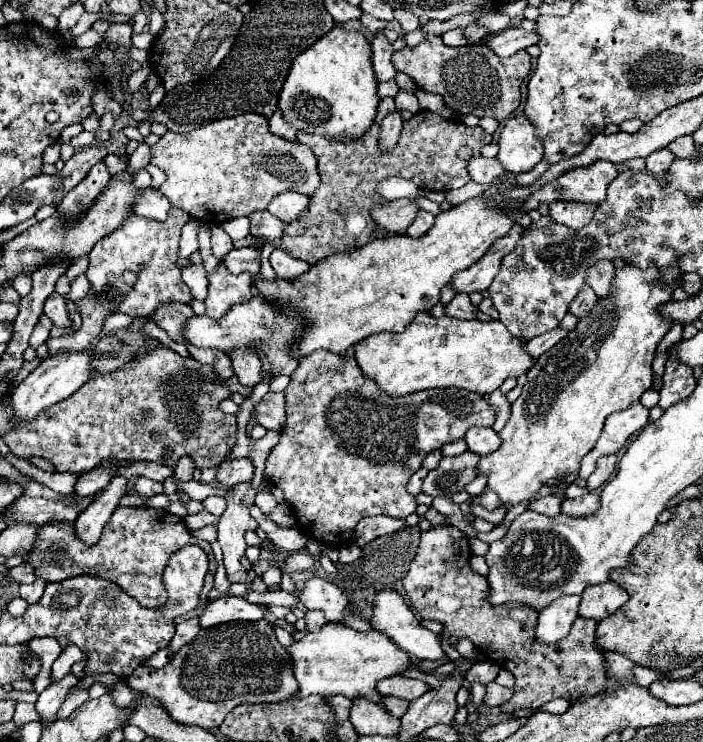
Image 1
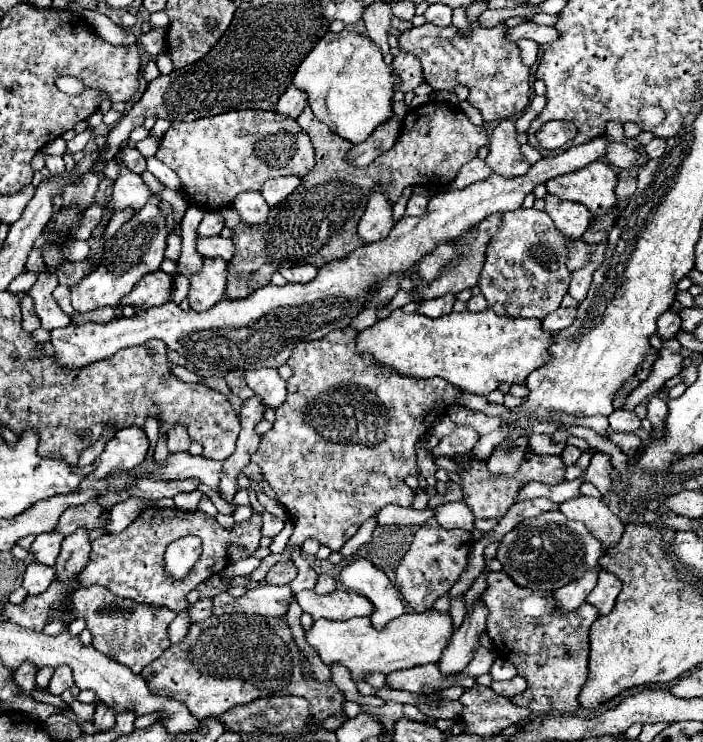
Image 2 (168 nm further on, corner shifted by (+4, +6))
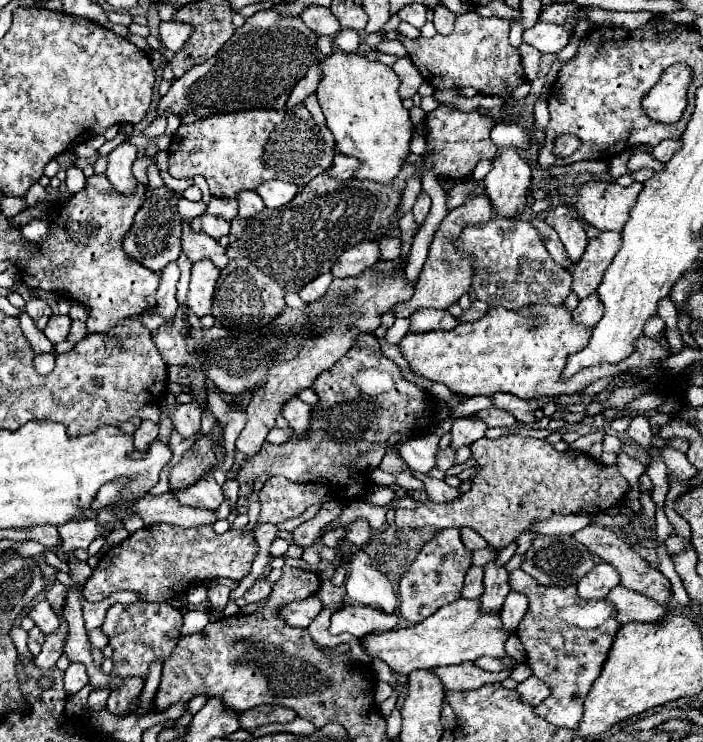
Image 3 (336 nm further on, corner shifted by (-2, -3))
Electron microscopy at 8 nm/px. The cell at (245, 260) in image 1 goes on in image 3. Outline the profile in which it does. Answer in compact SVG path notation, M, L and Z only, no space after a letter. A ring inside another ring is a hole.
M189 224L183 226L183 252L187 254L187 258L191 262L209 258L213 264L217 264L217 268L225 268L227 262L229 262L227 256L225 256L225 248L223 246L219 246L205 232L193 232L189 228Z

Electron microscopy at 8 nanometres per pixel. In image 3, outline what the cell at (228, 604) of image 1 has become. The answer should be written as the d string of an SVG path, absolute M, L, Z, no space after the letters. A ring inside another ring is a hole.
M311 596L307 600L291 602L291 604L283 606L281 618L295 628L307 628L321 610L323 610L323 602L317 596Z

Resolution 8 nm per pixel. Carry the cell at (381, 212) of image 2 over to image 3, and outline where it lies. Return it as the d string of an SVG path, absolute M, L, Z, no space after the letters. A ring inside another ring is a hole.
M365 240L335 260L331 266L331 274L337 278L347 278L347 276L359 276L363 270L371 268L377 262L379 256L379 244L377 240Z

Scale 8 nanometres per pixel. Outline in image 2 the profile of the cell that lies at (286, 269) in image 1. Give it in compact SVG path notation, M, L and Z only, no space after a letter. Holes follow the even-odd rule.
M283 265L279 273L291 283L307 283L317 275L315 265Z

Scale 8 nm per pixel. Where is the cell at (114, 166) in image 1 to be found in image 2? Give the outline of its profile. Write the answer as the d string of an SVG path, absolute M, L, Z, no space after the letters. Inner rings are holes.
M121 147L119 159L133 173L143 173L145 171L145 159L143 159L143 155L137 149L133 149L133 147Z

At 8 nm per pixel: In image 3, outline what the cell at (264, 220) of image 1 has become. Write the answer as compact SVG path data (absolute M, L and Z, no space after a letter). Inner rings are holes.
M253 190L239 192L239 196L235 200L239 204L239 216L241 218L253 218L253 216L257 216L265 208L263 200L259 200L259 194L253 192Z

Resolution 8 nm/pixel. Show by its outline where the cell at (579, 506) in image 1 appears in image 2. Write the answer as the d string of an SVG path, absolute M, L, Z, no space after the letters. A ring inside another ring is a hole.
M579 495L561 503L559 509L567 519L585 523L587 529L605 543L605 547L613 547L621 539L623 523L601 499Z

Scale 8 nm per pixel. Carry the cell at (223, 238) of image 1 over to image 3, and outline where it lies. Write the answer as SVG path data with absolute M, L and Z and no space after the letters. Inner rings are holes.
M201 216L201 226L203 226L203 232L209 234L211 238L221 238L221 236L227 236L229 234L229 222L221 216Z

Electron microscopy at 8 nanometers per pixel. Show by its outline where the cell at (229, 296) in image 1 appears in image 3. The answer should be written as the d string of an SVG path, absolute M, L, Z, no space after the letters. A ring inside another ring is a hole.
M199 260L191 266L191 284L189 284L189 296L187 306L201 318L211 312L211 300L215 282L219 276L219 268L211 264L211 260Z

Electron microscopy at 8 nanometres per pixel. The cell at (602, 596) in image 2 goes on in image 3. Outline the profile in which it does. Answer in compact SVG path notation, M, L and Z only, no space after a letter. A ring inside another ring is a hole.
M623 586L613 588L607 596L609 602L615 604L617 610L617 620L621 624L627 622L661 622L667 616L667 610L647 596L627 590Z

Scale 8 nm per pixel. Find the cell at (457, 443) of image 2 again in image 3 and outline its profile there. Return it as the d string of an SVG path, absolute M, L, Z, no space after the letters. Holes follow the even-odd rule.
M459 418L453 422L451 434L453 434L453 448L461 448L461 446L471 446L475 440L483 438L487 432L487 424L483 424L483 420L479 418Z

